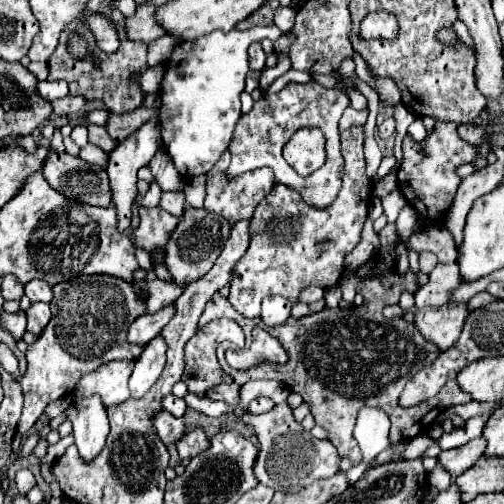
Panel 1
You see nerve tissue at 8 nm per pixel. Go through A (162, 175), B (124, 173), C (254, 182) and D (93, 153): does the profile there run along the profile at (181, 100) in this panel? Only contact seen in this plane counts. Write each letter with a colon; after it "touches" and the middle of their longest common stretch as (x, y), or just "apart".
A: touches (173, 162)
B: touches (160, 130)
C: touches (216, 162)
D: apart

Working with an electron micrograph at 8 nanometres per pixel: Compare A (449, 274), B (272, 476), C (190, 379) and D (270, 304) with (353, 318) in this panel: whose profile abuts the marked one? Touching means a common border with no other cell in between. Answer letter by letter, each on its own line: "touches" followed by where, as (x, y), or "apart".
A: touches (422, 286)
B: touches (335, 448)
C: touches (221, 367)
D: touches (278, 324)

